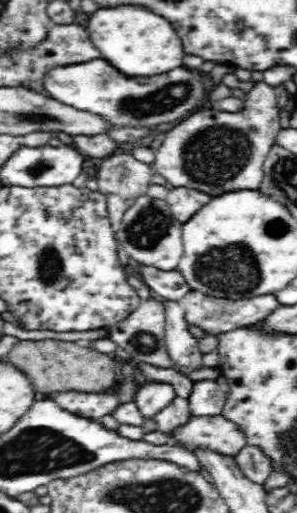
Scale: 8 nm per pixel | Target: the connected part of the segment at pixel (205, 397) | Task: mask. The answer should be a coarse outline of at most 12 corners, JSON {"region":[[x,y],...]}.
{"region":[[216,381],[194,382],[189,414],[218,416],[224,388]]}

